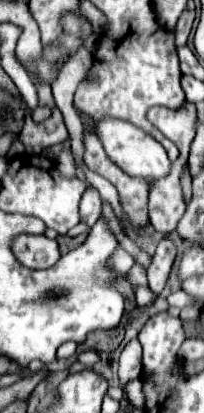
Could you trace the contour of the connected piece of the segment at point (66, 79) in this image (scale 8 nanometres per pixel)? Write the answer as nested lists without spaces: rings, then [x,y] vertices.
[[[82,47],[60,69],[60,73],[58,73],[58,77],[56,77],[54,85],[52,85],[54,101],[56,101],[58,109],[62,111],[64,119],[66,119],[66,125],[70,129],[70,135],[72,135],[72,141],[70,141],[72,153],[78,159],[82,159],[82,123],[80,123],[80,117],[78,117],[78,111],[72,105],[72,97],[74,97],[74,91],[76,91],[78,83],[84,79],[84,73],[90,67],[92,67],[92,55],[88,53],[88,49]]]

